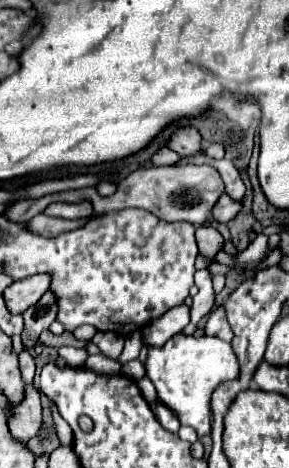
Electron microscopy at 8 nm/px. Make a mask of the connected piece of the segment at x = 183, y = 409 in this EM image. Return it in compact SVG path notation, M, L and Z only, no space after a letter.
M185 333L173 335L161 347L149 347L145 369L159 399L177 415L181 425L193 427L199 437L211 431L213 391L225 381L239 379L239 361L229 343L217 337L193 337Z

